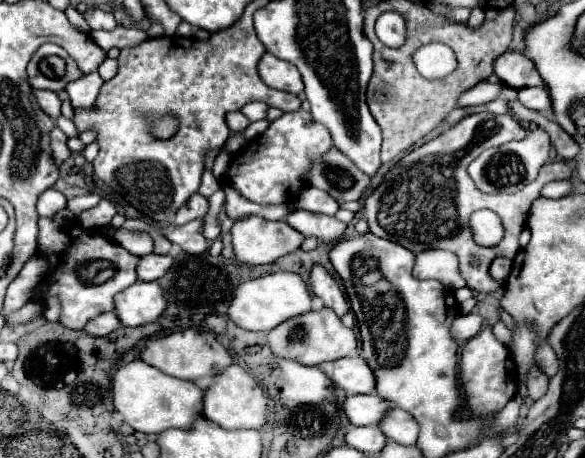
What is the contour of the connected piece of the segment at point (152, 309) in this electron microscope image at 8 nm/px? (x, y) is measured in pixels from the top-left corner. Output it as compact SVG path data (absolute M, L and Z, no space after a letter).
M135 282L115 296L115 312L123 326L143 326L157 322L165 312L167 300L157 282Z

